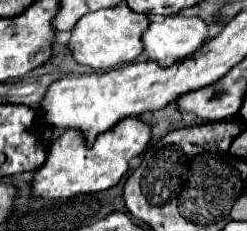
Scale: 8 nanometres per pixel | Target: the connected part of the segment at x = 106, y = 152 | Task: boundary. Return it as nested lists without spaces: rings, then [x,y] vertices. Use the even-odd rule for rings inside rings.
[[[125,118],[117,122],[111,130],[99,134],[91,148],[83,146],[83,138],[75,130],[65,130],[61,136],[53,138],[47,148],[47,158],[39,170],[35,170],[31,186],[33,198],[59,200],[73,198],[77,194],[93,194],[115,186],[121,176],[129,170],[129,160],[139,156],[151,140],[151,128],[139,118]]]

